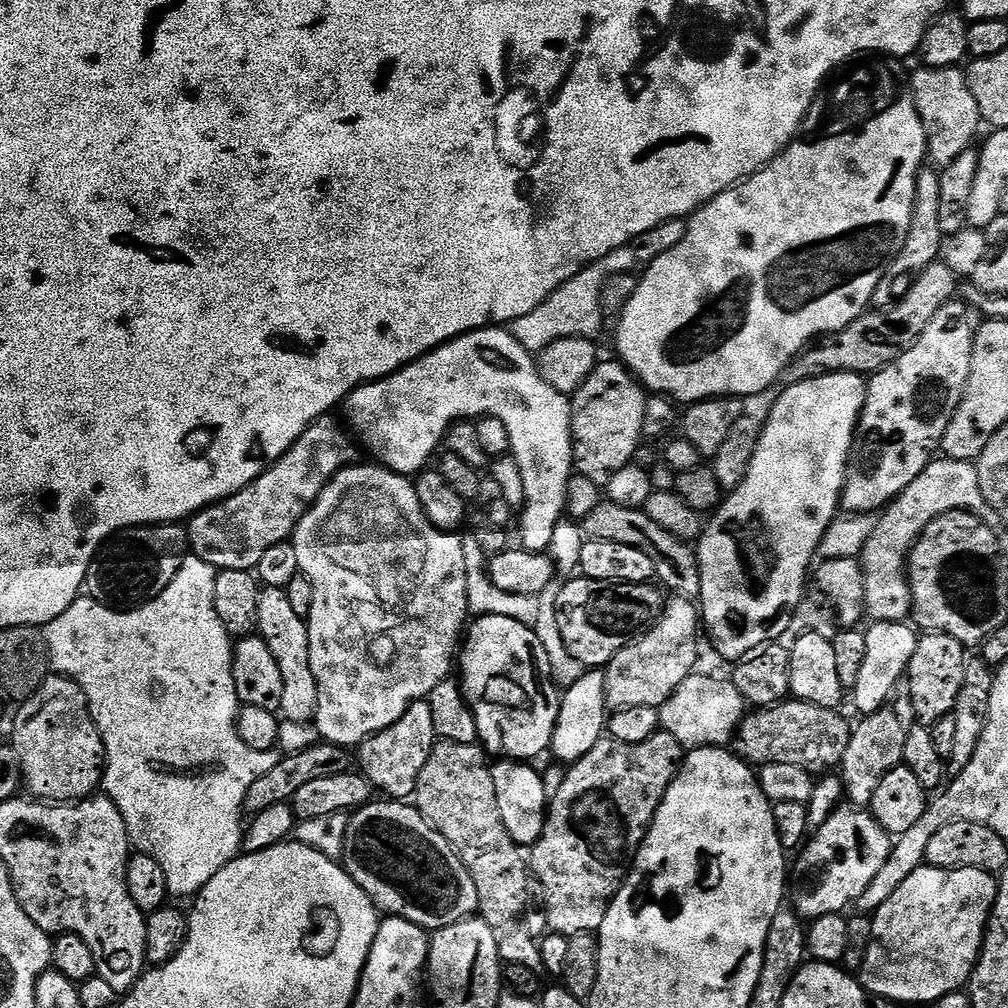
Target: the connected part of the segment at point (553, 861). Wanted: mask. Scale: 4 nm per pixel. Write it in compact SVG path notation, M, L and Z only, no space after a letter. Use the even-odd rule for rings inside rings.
M661 730L646 738L646 742L637 744L601 738L590 754L565 771L568 773L564 781L551 793L542 834L530 848L530 872L544 891L542 911L553 933L567 938L587 932L599 933L606 910L624 884L632 861L636 859L636 851L642 846L658 806L679 772L685 755L686 749L678 739Z

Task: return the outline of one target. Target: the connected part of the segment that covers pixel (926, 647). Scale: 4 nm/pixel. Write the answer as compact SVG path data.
M930 632L917 639L914 658L910 658L906 673L906 687L910 690L914 714L921 725L936 726L939 720L947 721L955 713L958 690L962 690L970 659L969 653L964 652L967 652L966 645L958 642L958 638L950 638L941 632Z

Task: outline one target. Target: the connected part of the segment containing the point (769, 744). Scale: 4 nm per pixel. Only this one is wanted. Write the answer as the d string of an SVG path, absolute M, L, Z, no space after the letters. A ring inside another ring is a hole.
M795 698L770 708L749 711L735 734L734 751L753 766L787 762L813 774L831 773L839 769L852 737L850 724L840 714L835 708L814 706Z

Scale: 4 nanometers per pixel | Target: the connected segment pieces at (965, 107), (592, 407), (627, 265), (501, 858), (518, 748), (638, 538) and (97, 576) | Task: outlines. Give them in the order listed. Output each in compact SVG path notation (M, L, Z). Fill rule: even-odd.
M917 67L912 76L912 92L910 99L916 104L918 114L922 118L922 126L928 135L928 156L933 165L943 166L954 162L963 152L973 147L972 139L976 131L982 128L978 102L974 102L974 94L970 94L968 77L959 67L926 68Z
M613 358L605 362L597 363L597 366L582 382L582 386L571 397L572 406L572 458L574 468L579 475L590 478L590 482L601 486L607 485L618 470L622 470L627 464L633 463L636 447L642 444L644 427L642 418L646 414L646 402L648 396L639 380L628 371L628 367L619 359Z
M632 247L619 248L610 253L606 258L586 266L570 282L566 282L538 310L530 310L522 318L513 320L510 325L512 336L533 354L538 354L546 346L558 342L562 338L574 338L583 336L585 338L596 338L602 329L602 317L600 315L600 291L607 282L609 276L616 276L619 272L627 272L637 267L636 255Z
M449 740L437 743L430 758L426 758L426 766L422 766L422 774L418 774L414 807L431 828L450 842L470 870L478 889L481 919L497 930L519 921L516 919L526 909L526 856L520 853L523 851L512 841L506 826L502 826L502 814L498 814L498 798L494 794L494 780L485 749L479 743L459 744Z
M481 616L471 621L458 652L458 673L464 696L478 722L479 743L493 757L521 762L535 761L535 756L552 747L552 735L560 717L561 693L552 685L552 660L540 641L535 627L505 616Z
M601 502L598 510L594 510L594 514L590 514L582 521L582 528L585 532L583 535L589 540L618 542L642 550L642 554L646 554L654 562L656 580L669 593L691 601L699 597L700 561L697 553L693 549L691 552L688 549L691 547L685 541L674 538L674 534L666 534L666 530L662 530L662 526L657 526L643 510L618 506L611 502Z
M183 523L145 524L115 532L101 544L96 556L88 567L86 592L99 604L117 610L131 610L148 604L170 582L182 566L184 557L189 555L188 533Z

